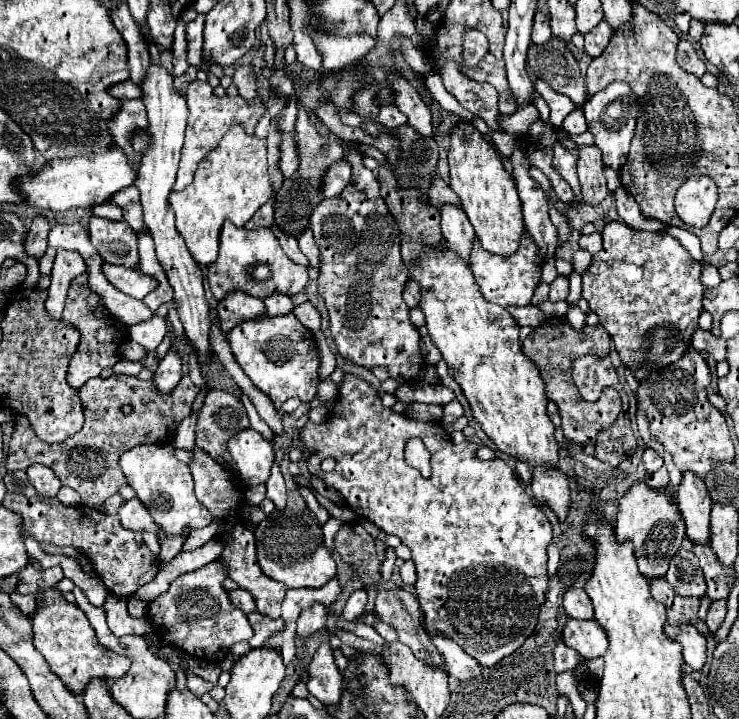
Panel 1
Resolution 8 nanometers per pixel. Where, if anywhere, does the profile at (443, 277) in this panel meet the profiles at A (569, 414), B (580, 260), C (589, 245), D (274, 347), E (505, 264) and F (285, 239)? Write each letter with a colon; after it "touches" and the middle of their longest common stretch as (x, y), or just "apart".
A: touches (537, 370)
B: apart
C: apart
D: apart
E: touches (481, 293)
F: apart

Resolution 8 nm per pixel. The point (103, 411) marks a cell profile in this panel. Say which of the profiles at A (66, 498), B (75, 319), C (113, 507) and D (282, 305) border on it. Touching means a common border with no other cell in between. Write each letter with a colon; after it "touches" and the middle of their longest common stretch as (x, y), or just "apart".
A: touches (76, 491)
B: touches (88, 380)
C: touches (107, 498)
D: apart

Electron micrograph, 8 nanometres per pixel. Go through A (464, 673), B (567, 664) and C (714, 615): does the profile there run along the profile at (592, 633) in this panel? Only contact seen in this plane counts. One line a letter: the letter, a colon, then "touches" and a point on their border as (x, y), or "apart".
A: apart
B: touches (572, 648)
C: apart

